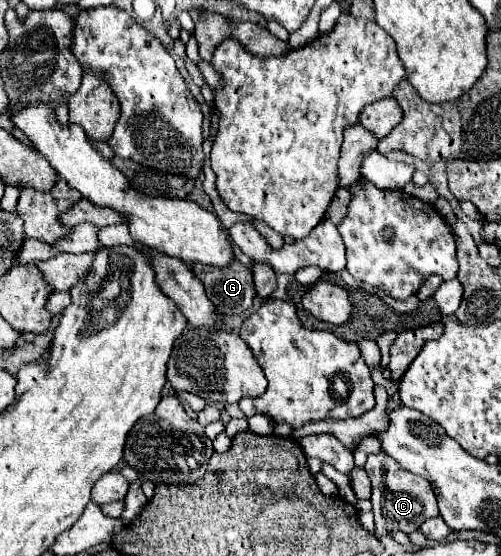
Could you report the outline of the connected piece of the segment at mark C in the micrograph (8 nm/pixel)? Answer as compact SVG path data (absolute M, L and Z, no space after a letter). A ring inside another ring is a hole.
M377 453L377 455L367 455L367 465L365 471L373 483L373 495L371 495L371 503L373 503L373 513L375 513L375 535L383 537L387 535L391 529L401 529L403 533L411 533L417 531L419 525L429 519L439 515L439 509L435 503L435 491L433 485L423 479L413 475L411 471L403 469L393 457L389 457L387 453Z

